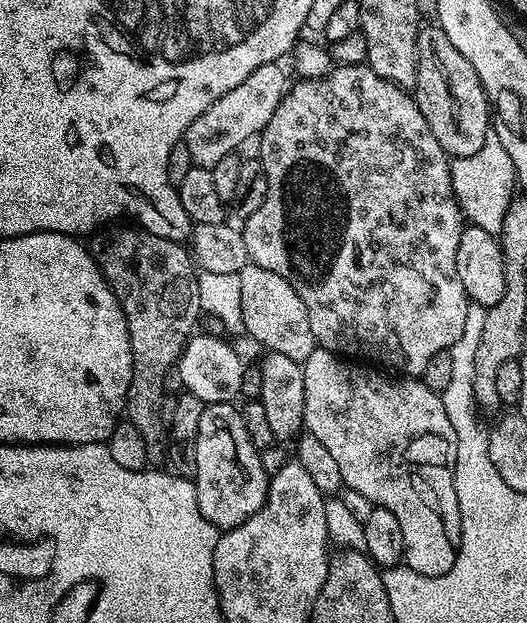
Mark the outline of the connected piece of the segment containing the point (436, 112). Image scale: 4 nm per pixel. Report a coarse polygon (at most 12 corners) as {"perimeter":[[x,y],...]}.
{"perimeter":[[419,28],[412,96],[451,158],[480,151],[492,110],[476,67]]}

